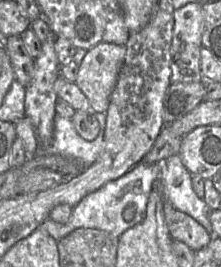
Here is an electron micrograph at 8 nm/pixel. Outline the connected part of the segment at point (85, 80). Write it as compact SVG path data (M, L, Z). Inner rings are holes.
M100 42L87 50L75 82L87 97L92 111L106 112L108 109L125 55L125 45L109 42Z

